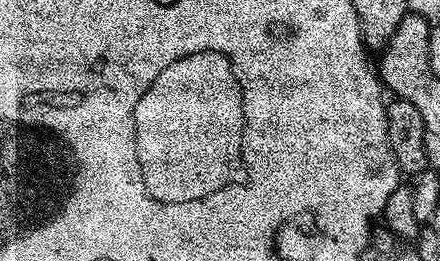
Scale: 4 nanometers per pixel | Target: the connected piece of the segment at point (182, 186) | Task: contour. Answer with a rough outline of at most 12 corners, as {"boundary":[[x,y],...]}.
{"boundary":[[217,45],[161,65],[169,201],[233,177],[241,97]]}

